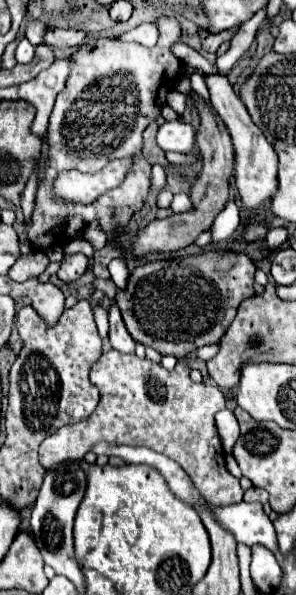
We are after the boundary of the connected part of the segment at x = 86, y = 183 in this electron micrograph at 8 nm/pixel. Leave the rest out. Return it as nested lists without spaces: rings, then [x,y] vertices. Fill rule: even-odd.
[[[122,158],[122,160],[112,160],[98,174],[82,174],[78,170],[64,170],[56,176],[56,182],[52,186],[54,196],[62,202],[92,204],[104,192],[122,184],[122,180],[132,170],[132,166],[134,166],[132,158]]]

